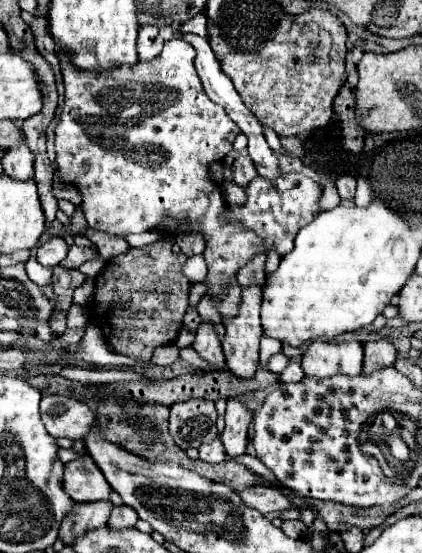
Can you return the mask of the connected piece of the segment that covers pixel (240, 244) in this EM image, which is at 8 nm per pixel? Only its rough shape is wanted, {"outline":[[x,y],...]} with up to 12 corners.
{"outline":[[194,47],[100,71],[56,55],[56,165],[88,225],[206,237],[236,315],[260,251],[208,165],[240,129]]}

